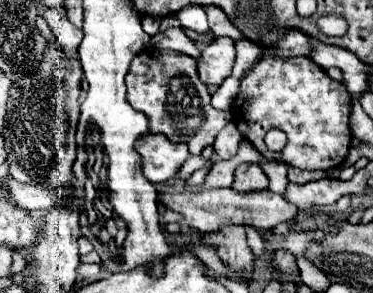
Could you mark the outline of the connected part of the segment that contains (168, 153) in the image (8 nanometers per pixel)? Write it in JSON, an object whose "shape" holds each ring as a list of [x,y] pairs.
{"shape":[[[144,134],[136,150],[142,156],[144,176],[154,184],[172,180],[190,156],[186,142],[172,142],[164,134]]]}

